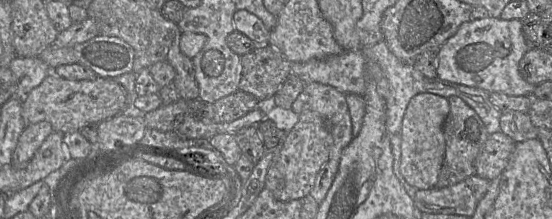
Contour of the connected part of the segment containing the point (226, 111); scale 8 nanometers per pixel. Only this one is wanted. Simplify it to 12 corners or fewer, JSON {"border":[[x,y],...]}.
{"border":[[241,90],[212,103],[212,121],[231,122],[258,105]]}

